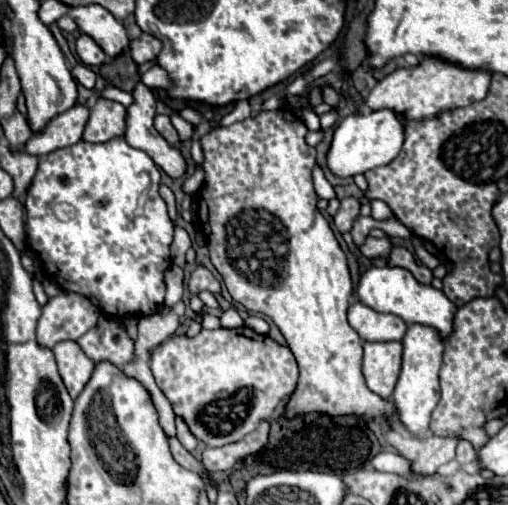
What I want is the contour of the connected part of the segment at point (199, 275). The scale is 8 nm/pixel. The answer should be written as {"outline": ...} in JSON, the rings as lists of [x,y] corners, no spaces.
{"outline":[[[198,267],[198,269],[192,271],[192,277],[188,281],[188,289],[192,293],[198,293],[198,291],[218,293],[220,291],[220,283],[218,283],[218,279],[206,267]]]}

